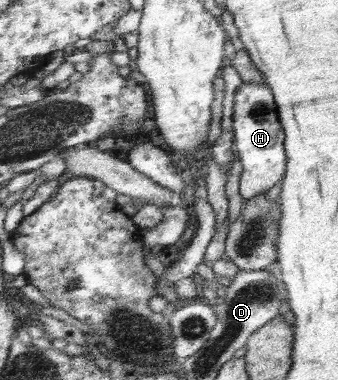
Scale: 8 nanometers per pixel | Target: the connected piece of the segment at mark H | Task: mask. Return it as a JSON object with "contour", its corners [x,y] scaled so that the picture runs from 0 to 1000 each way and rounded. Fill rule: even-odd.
{"contour":[[[719,221],[692,253],[686,342],[698,408],[707,416],[716,458],[707,508],[719,526],[746,524],[763,511],[808,495],[849,458],[852,413],[843,392],[846,353],[828,318],[825,289],[802,232],[778,221]]]}

